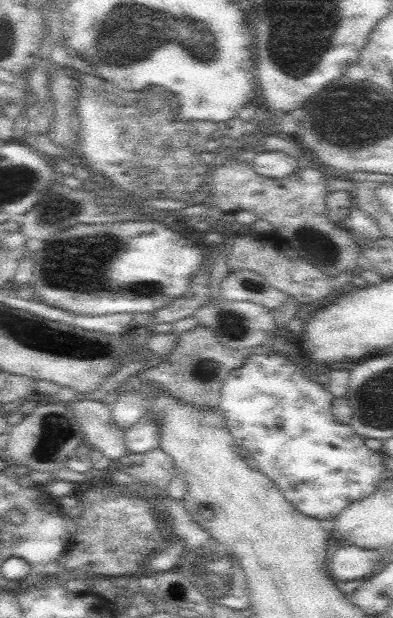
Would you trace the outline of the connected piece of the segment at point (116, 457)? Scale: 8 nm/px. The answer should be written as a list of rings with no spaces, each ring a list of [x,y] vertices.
[[[83,399],[70,406],[82,425],[85,441],[102,451],[111,462],[124,462],[129,457],[130,449],[124,440],[127,429],[115,423],[112,405],[106,405],[100,400]]]

